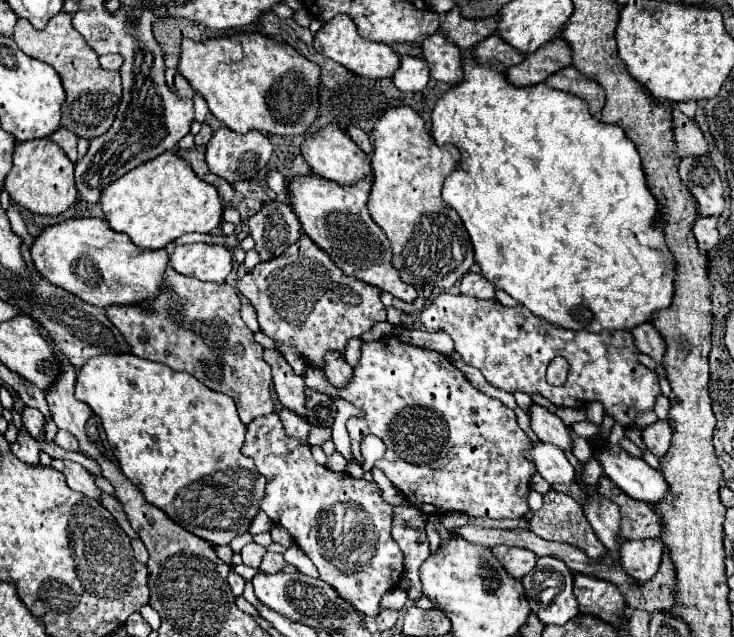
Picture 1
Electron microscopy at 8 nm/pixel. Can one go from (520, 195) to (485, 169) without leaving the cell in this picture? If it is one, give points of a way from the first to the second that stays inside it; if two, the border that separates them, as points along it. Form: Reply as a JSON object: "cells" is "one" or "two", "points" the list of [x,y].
{"cells":"one","points":[[495,191]]}

